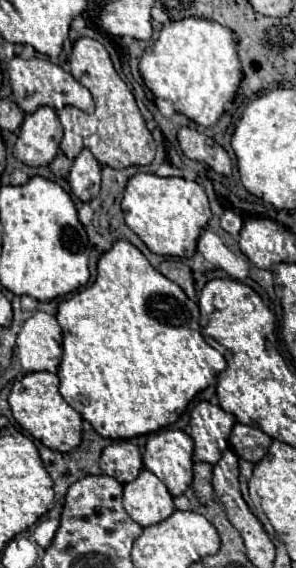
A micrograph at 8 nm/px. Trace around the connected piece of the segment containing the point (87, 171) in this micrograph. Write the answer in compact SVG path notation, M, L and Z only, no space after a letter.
M83 149L73 161L69 187L75 197L89 203L99 195L101 189L101 163L91 155L89 149Z

